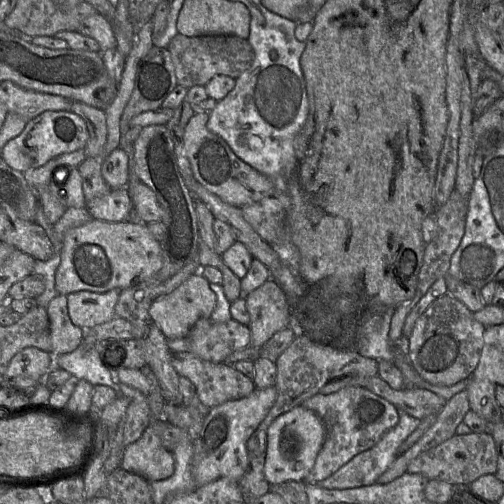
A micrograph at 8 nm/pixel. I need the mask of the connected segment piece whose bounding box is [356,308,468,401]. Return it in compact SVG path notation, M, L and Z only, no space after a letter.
M387 308L382 311L381 314L373 314L371 312L365 312L360 321L361 331L360 337L357 342L356 350L359 354L365 357L369 357L379 360L386 360L393 363L399 371L402 373L407 387L416 387L419 389L429 390L438 396L442 397L444 400L448 401L455 394L466 390L468 380L463 380L454 384L452 386L443 386L443 385L433 385L425 381L415 370L409 354L408 354L408 340L406 337L402 336L399 340L392 342L389 338L389 330L391 324L391 317L394 308Z

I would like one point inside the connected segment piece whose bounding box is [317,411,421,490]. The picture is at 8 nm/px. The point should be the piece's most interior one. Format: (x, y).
(364, 469)

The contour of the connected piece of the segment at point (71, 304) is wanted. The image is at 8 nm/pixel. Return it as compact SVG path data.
M113 288L104 293L83 290L68 294L68 314L71 321L85 331L113 319L120 293L120 289Z

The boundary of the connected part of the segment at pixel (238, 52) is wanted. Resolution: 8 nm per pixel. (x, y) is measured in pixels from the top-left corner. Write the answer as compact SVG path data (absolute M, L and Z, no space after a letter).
M178 33L170 41L167 49L174 64L177 85L187 89L193 86L205 86L218 75L237 79L251 66L254 58L248 39L235 35L187 37Z

